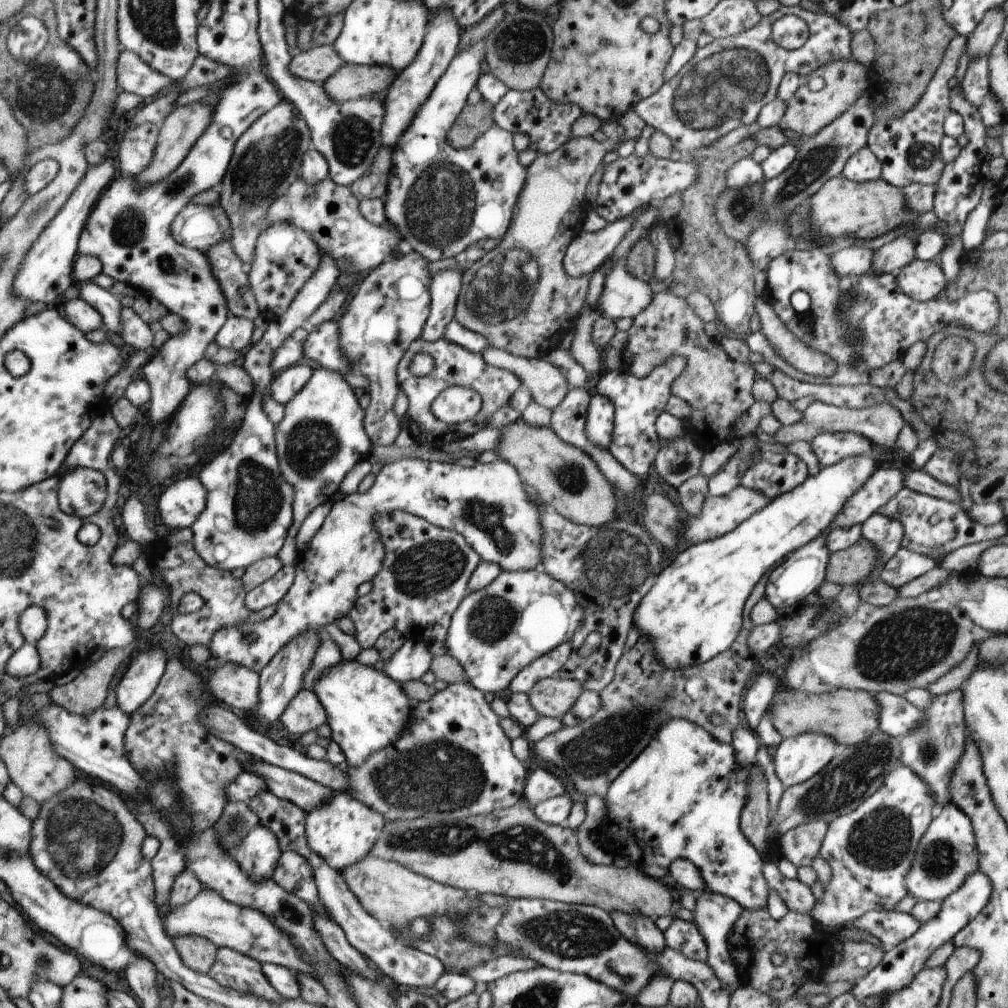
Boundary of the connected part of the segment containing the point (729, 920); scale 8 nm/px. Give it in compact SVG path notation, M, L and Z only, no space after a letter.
M704 890L703 892L694 893L694 897L696 900L695 909L686 917L690 922L693 922L705 942L706 960L704 963L707 964L708 968L711 968L722 990L726 991L730 996L739 986L739 983L737 982L736 970L730 960L729 950L726 947L726 937L733 930L734 924L738 921L738 917L742 915L743 909L734 899L718 893Z

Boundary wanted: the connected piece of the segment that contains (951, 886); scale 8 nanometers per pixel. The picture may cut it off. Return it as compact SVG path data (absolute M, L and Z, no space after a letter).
M952 803L943 806L939 816L930 821L926 833L922 836L918 844L917 851L914 853L914 861L907 872L905 886L907 896L913 896L918 901L939 901L946 899L958 891L965 883L966 877L978 868L977 842L974 840L973 822L969 820L961 809L957 809Z

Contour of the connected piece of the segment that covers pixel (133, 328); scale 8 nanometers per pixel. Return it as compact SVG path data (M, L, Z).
M124 308L122 313L124 330L121 338L129 345L132 345L135 350L149 351L151 359L160 354L161 348L155 349L155 328L153 325L144 322L143 318L131 308Z

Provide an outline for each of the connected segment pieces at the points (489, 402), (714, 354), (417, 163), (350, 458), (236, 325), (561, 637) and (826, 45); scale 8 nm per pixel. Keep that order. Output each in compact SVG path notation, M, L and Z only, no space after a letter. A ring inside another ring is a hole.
M443 337L431 343L425 343L422 339L416 339L406 349L405 355L398 364L397 382L399 388L401 388L408 399L408 408L405 416L408 420L409 427L407 429L411 439L419 446L433 445L434 448L437 448L438 445L458 442L463 437L473 435L485 429L488 426L490 417L499 412L501 406L505 406L509 402L511 392L515 392L517 386L519 386L519 380L511 372L508 372L506 369L496 368L493 365L487 365L479 353L473 353L460 348L458 345L444 340ZM418 352L423 352L432 359L432 370L427 375L419 377L410 370L411 358ZM452 385L466 387L479 394L481 407L471 421L445 425L431 415L430 405L437 397L437 394Z
M664 292L653 293L646 308L633 319L631 327L626 331L626 344L622 352L622 370L634 375L637 379L647 377L655 368L663 365L670 357L682 357L685 360L681 373L673 380L670 395L684 400L691 407L691 416L685 420L683 426L688 437L697 441L701 450L710 449L723 441L729 440L731 433L729 426L739 418L751 404L753 404L753 376L754 368L749 364L731 362L720 344L715 344L703 332L703 322L689 310L685 299Z
M481 40L456 52L412 124L401 136L390 159L392 166L386 185L386 200L383 202L385 219L400 230L405 249L419 253L431 263L461 255L465 248L481 240L492 239L499 243L509 230L515 206L526 183L525 168L517 162L512 134L495 124L465 149L454 150L445 140L446 132L464 108L465 96L476 88L480 64L485 58L485 44Z
M322 367L314 370L306 386L287 404L283 422L276 426L278 458L283 476L296 489L294 501L294 526L279 552L285 565L294 565L298 559L297 532L310 517L311 512L330 503L333 495L342 488L347 472L369 452L369 438L363 434L363 412L341 373Z
M231 314L225 327L219 332L216 343L219 348L232 348L244 354L251 346L255 324L250 319Z
M538 568L531 571L501 571L486 588L469 593L462 601L450 620L449 632L443 644L447 648L447 655L460 665L469 684L480 692L505 696L511 678L523 668L559 644L571 641L583 616L577 595L553 576Z
M778 6L772 14L761 17L752 28L723 39L711 40L703 47L697 48L683 68L675 76L665 79L658 92L635 105L632 108L633 112L645 125L653 127L655 132L660 131L665 134L672 148L683 155L682 159L688 159L691 151L709 147L719 136L724 136L735 128L749 127L752 123L760 122L762 108L777 98L780 83L787 74L792 73L803 78L819 67L834 61L845 61L852 54L853 34L850 30L835 21L833 17L812 11L805 12L801 18L808 27L808 38L803 46L789 51L776 46L770 34L773 22L786 15L800 17L799 10L799 7Z

